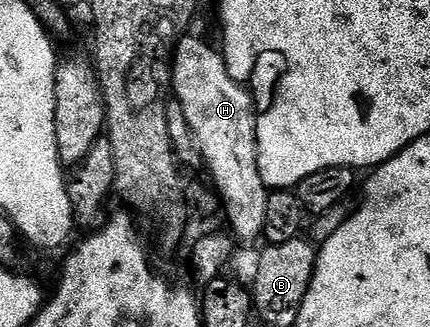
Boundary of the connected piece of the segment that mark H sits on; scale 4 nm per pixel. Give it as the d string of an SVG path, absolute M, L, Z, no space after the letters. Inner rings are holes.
M190 36L179 37L172 55L170 81L173 97L180 104L180 108L184 108L184 117L192 127L196 140L202 146L202 161L205 169L210 169L210 178L214 181L213 189L220 199L221 209L224 214L226 210L226 218L230 221L229 233L239 243L259 241L264 228L264 211L268 209L268 188L260 176L258 167L258 137L256 136L258 120L254 102L246 91L247 87L228 72L221 49L214 47L213 50L202 38L186 37Z

